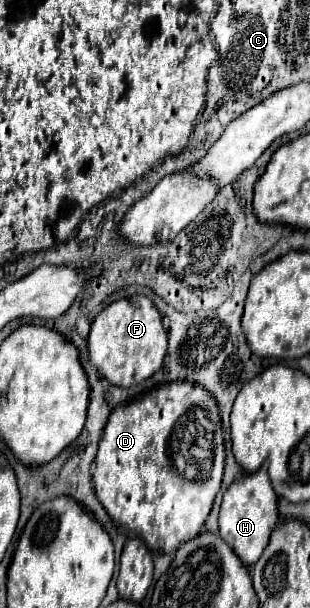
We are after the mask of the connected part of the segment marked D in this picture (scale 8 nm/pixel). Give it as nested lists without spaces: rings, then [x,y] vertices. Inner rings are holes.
[[[179,381],[173,387],[155,387],[129,401],[129,405],[117,405],[117,409],[113,409],[99,441],[93,485],[97,499],[115,523],[137,533],[153,553],[171,553],[181,543],[199,535],[221,489],[223,465],[225,445],[215,399],[203,389],[203,385]],[[177,465],[195,467],[195,477],[189,479],[187,471],[177,471]]]

